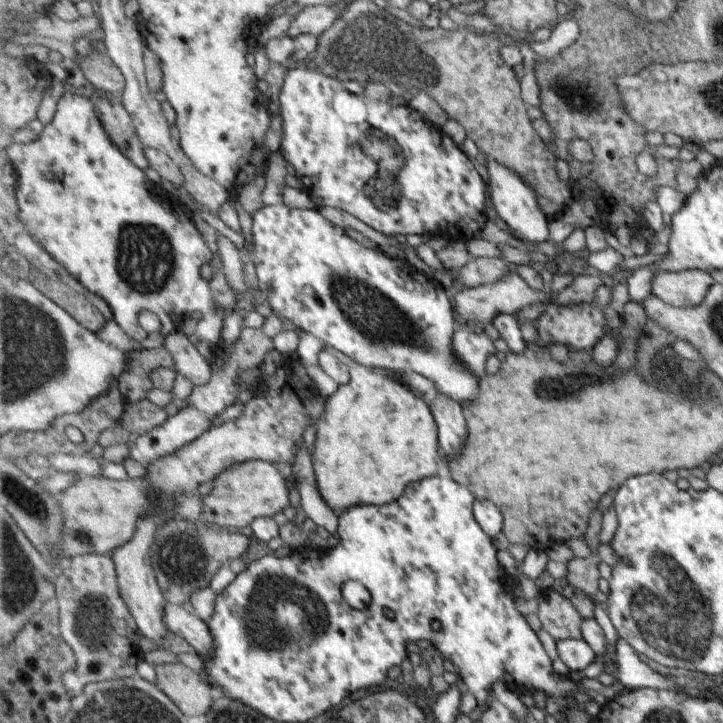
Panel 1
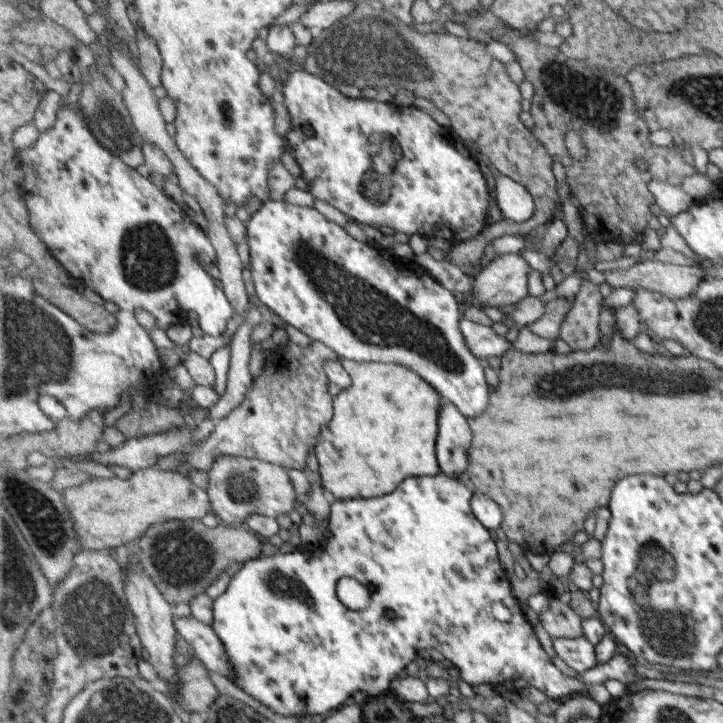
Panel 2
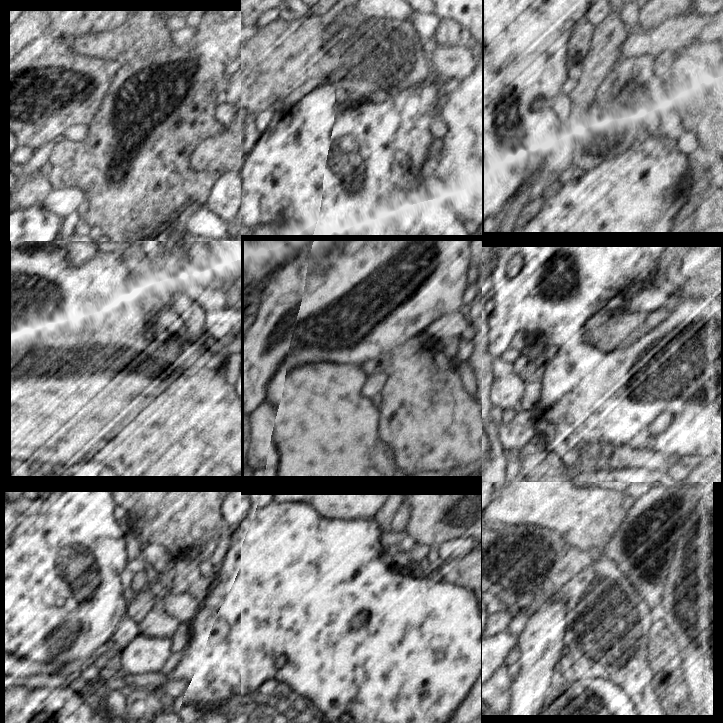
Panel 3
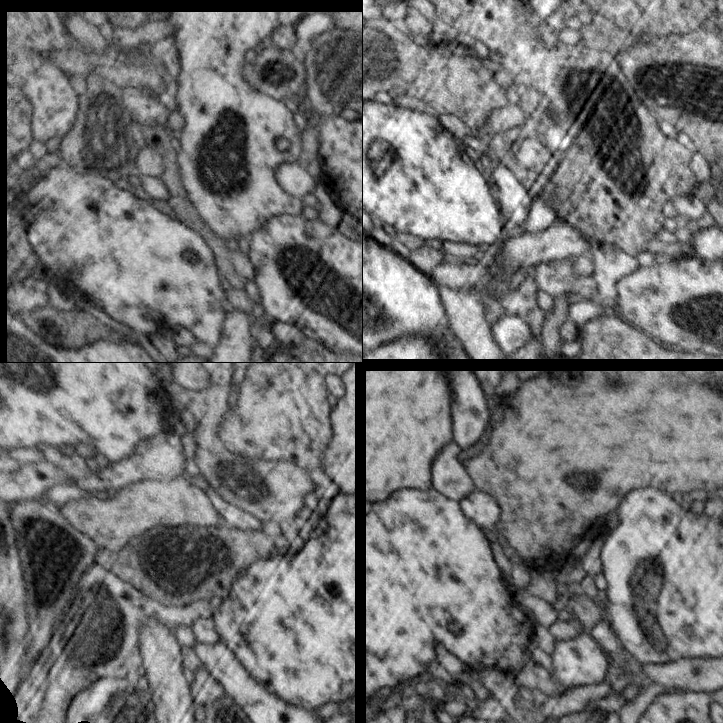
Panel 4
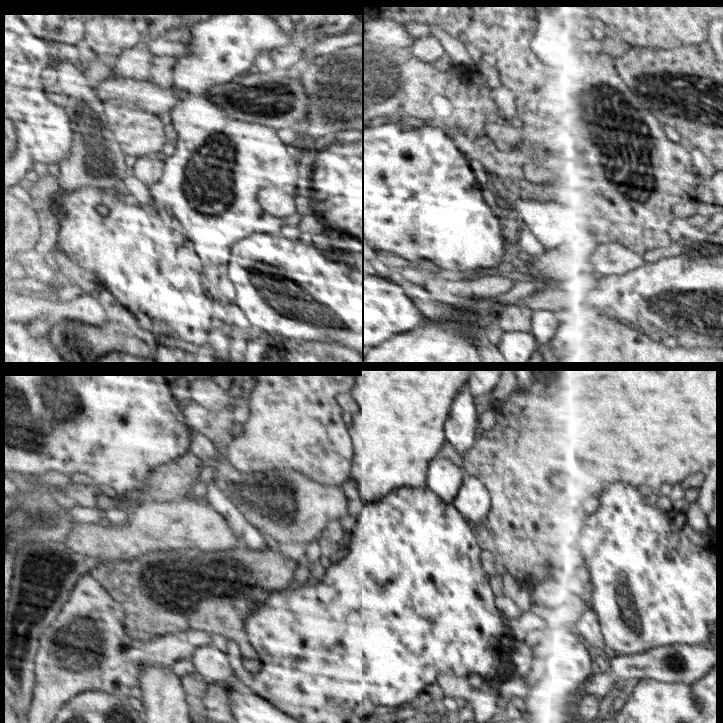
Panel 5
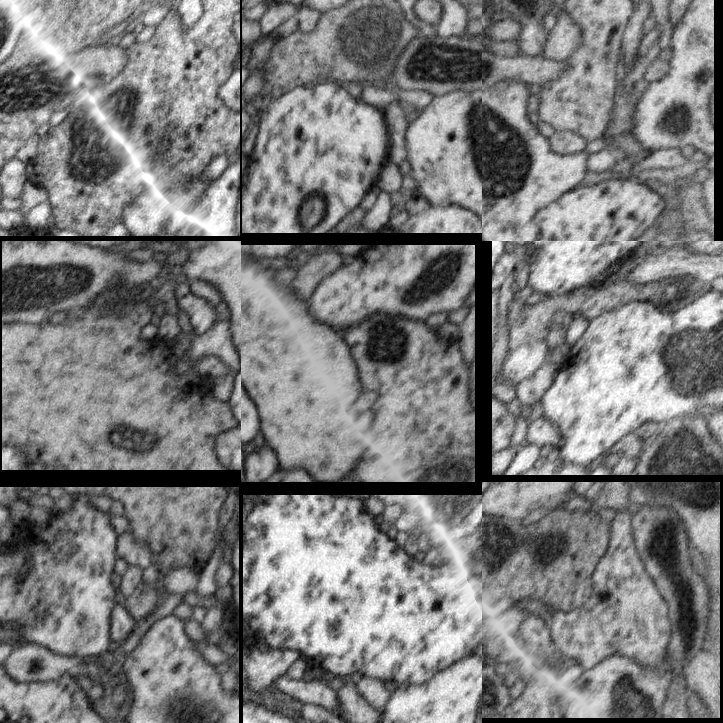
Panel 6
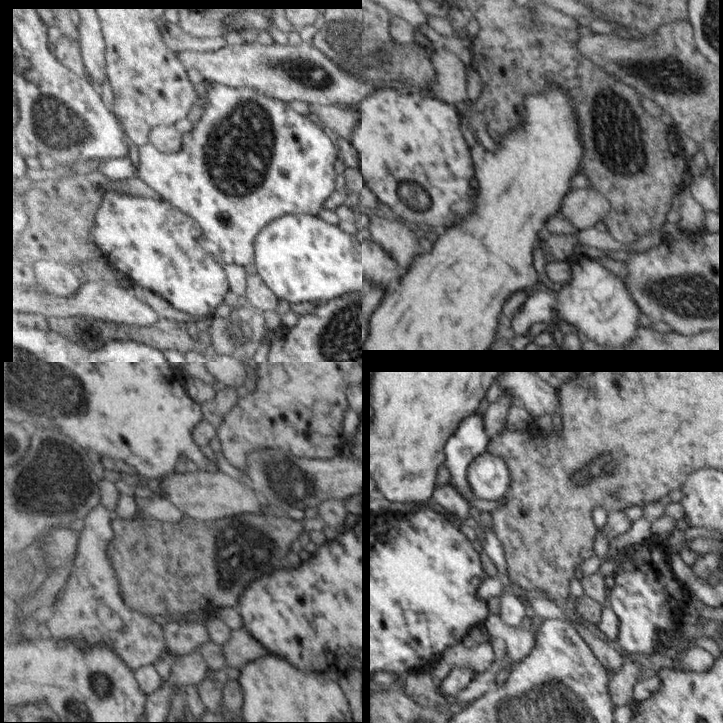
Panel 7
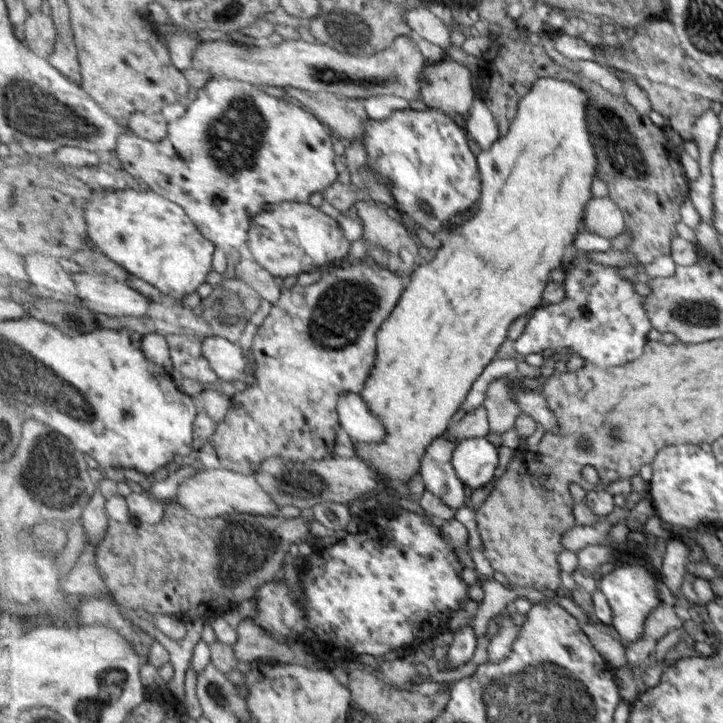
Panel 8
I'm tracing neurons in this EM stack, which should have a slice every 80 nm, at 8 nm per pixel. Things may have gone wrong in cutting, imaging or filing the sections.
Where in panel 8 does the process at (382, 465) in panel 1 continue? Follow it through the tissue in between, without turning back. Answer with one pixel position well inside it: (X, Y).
(536, 188)

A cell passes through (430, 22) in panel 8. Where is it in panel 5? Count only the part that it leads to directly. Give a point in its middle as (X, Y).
(383, 33)

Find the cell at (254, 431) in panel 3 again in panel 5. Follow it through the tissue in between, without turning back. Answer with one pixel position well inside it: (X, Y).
(446, 478)

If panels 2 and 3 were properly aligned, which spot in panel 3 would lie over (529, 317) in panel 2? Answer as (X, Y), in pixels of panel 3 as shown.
(197, 301)

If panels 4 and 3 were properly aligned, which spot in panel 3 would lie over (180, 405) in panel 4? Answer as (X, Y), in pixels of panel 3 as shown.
(515, 418)

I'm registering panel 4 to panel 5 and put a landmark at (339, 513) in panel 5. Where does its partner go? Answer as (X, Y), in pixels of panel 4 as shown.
(318, 495)

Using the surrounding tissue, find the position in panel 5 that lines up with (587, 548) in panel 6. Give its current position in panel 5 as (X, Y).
(121, 586)

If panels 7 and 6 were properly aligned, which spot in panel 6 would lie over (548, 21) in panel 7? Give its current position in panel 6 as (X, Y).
(169, 27)

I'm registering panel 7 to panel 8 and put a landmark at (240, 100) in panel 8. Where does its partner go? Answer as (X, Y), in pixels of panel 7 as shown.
(248, 110)

